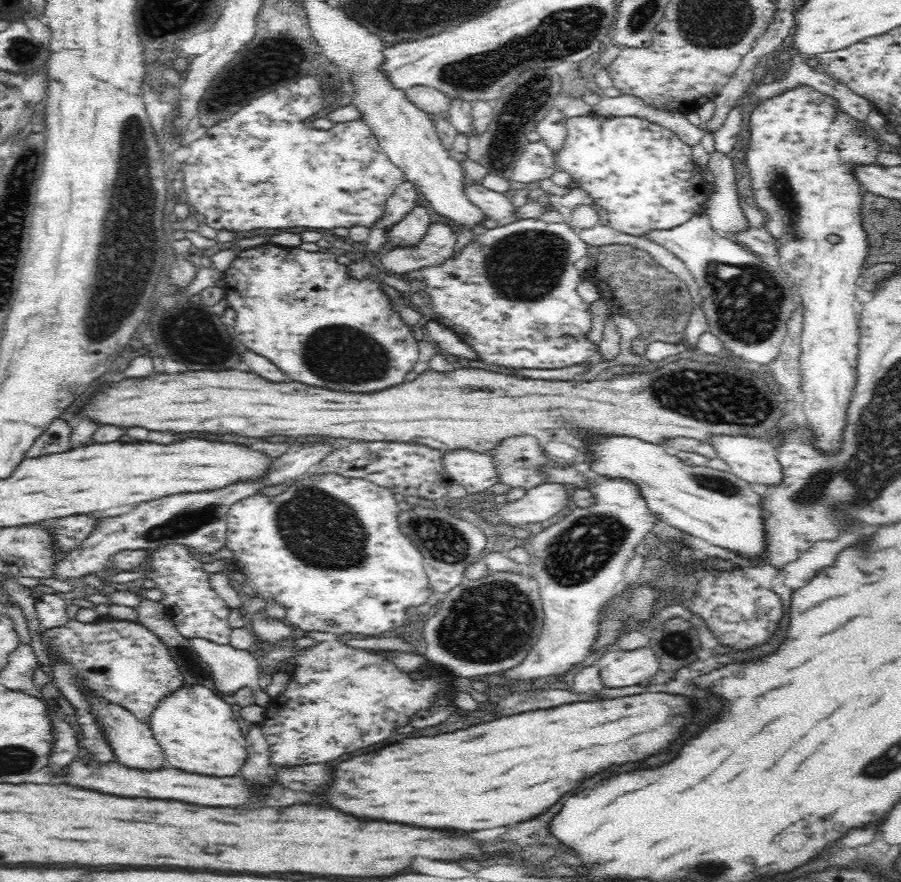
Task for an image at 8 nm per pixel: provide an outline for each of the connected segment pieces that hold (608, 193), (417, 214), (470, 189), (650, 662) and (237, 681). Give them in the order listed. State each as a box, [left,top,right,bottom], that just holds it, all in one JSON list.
[[555,114,708,236],[388,207,432,245],[465,183,518,225],[592,648,659,688],[189,638,261,693]]

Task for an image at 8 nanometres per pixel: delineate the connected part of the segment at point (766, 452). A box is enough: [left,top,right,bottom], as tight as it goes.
[707,433,782,485]

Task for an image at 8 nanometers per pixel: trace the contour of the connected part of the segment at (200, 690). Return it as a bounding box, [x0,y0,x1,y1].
[147,680,245,775]

